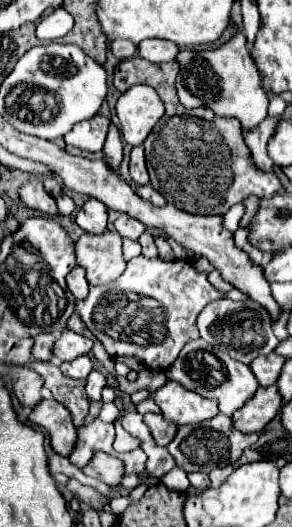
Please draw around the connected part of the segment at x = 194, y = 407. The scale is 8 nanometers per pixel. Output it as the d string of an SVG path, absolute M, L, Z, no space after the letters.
M166 382L154 394L154 402L160 406L166 420L182 424L200 424L218 414L216 400L200 398L196 392L184 390L178 382Z

